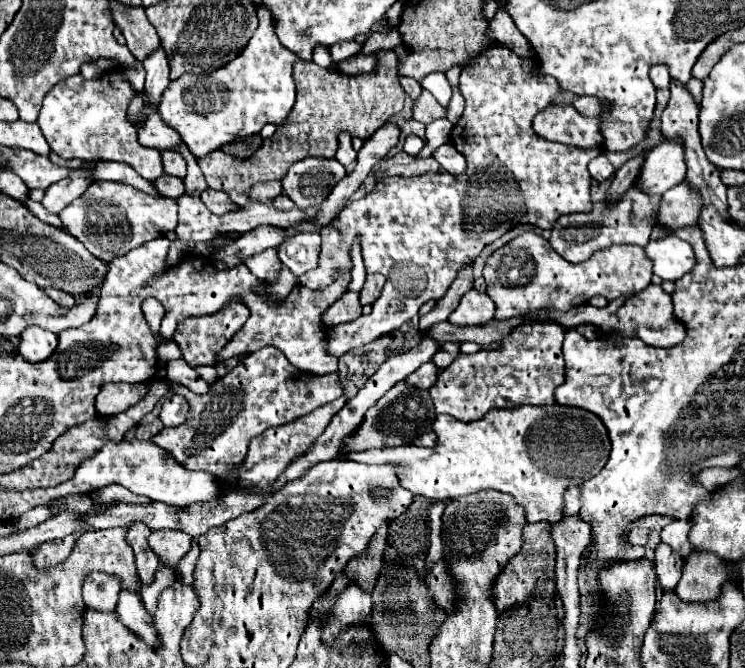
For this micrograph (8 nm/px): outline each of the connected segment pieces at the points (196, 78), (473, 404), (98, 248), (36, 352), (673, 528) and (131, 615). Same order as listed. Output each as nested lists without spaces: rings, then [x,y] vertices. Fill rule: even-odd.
[[[259,7],[257,15],[259,27],[235,61],[207,75],[185,73],[177,81],[171,81],[161,97],[161,119],[183,137],[197,159],[217,151],[225,143],[257,135],[267,123],[285,125],[293,109],[295,81],[291,71],[297,57],[279,43],[269,11]]]
[[[525,323],[503,337],[499,349],[459,355],[443,369],[429,389],[435,413],[449,413],[461,421],[477,421],[491,407],[511,409],[517,405],[549,405],[555,401],[555,389],[563,383],[565,363],[561,345],[565,329],[557,323]]]
[[[95,181],[81,197],[69,203],[59,217],[75,239],[79,239],[97,259],[109,263],[111,259],[173,231],[177,227],[177,199],[157,199],[125,183]]]
[[[27,327],[27,331],[23,331],[21,335],[21,343],[17,347],[17,351],[31,363],[39,363],[49,359],[55,353],[57,347],[57,335],[41,329],[41,327]]]
[[[691,519],[673,521],[673,523],[665,525],[663,531],[661,531],[661,541],[667,543],[667,545],[671,545],[683,557],[687,557],[691,551],[695,551],[695,547],[689,541],[689,529],[691,529],[691,525],[693,525]]]
[[[121,591],[115,613],[121,619],[121,623],[131,631],[135,631],[149,647],[159,645],[159,637],[153,627],[153,617],[147,613],[147,609],[143,607],[141,599],[135,593]]]

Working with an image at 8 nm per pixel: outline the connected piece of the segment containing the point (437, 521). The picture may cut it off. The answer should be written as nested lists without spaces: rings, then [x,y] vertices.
[[[449,499],[435,501],[435,503],[433,503],[433,507],[429,509],[430,547],[425,561],[426,568],[443,558],[444,555],[441,540],[441,515],[443,515],[443,511],[445,511],[447,503],[449,503]]]

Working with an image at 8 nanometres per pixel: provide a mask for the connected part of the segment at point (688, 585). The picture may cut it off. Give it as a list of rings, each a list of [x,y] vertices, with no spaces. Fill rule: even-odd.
[[[695,551],[687,557],[683,577],[675,595],[685,601],[715,601],[721,595],[721,583],[729,579],[725,563],[709,553],[709,551]]]

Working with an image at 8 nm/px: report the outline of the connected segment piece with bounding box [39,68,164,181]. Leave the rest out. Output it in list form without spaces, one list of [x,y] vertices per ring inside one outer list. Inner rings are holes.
[[[118,69],[103,73],[95,81],[85,81],[81,75],[75,75],[57,83],[57,87],[45,95],[39,127],[43,129],[51,151],[63,159],[125,162],[139,175],[153,181],[164,173],[161,154],[155,148],[141,146],[137,140],[137,128],[125,119],[127,105],[138,93]],[[107,147],[111,155],[107,155]]]

